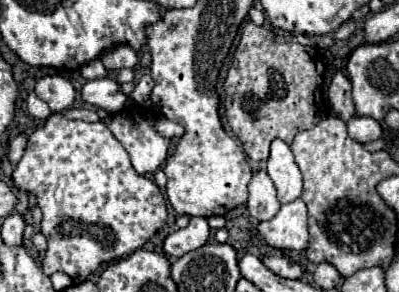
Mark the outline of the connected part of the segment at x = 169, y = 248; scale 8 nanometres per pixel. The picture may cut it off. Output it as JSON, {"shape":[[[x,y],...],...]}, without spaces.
{"shape":[[[191,218],[189,226],[169,234],[163,242],[163,250],[171,258],[181,258],[183,254],[205,246],[211,238],[211,230],[207,226],[207,218]]]}

